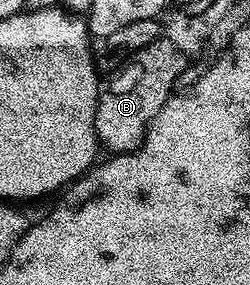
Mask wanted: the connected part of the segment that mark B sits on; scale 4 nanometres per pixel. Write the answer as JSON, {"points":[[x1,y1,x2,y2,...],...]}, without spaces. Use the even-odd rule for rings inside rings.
{"points":[[162,39,151,43,147,47,143,47,137,53,130,53,116,69,113,70,109,81,104,82,103,88,97,95,97,106,95,107,95,131,97,132,97,140,102,146,105,145,110,150,110,154,131,153,136,150,141,141,145,137,147,127,151,123,151,119,155,119,155,115,159,115,159,111,163,107,163,103,167,103,170,97,174,96,175,88,181,76,182,69,187,64,186,54,179,52,167,39]]}

